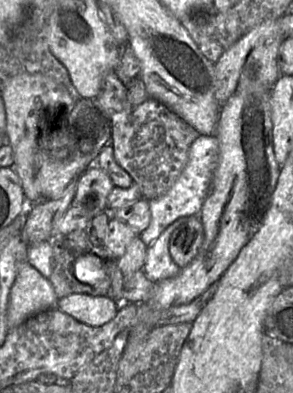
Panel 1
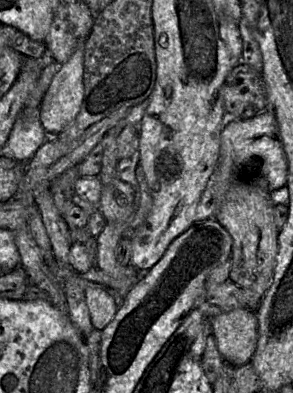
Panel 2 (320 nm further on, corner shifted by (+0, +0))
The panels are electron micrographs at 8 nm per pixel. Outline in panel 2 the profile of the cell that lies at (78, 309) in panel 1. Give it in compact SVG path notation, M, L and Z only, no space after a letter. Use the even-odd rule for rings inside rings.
M89 286L84 289L84 295L92 325L101 331L114 318L117 303L112 294L102 287Z

